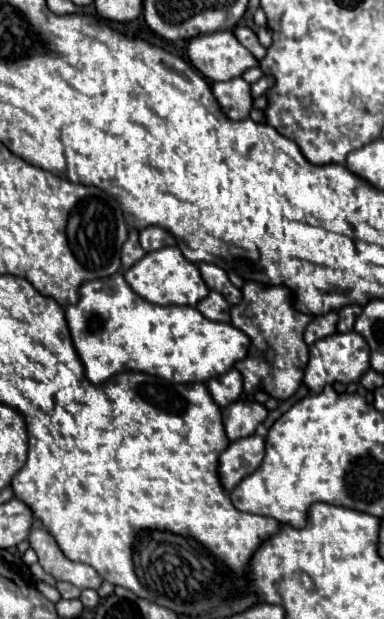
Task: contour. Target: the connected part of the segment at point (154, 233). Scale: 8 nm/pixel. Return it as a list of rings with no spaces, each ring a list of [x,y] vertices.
[[[146,227],[138,233],[138,239],[140,239],[140,245],[144,247],[146,253],[168,247],[168,245],[176,245],[176,239],[168,231],[164,231],[162,227]]]

